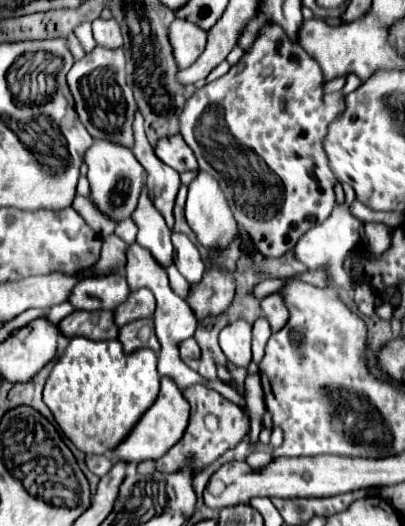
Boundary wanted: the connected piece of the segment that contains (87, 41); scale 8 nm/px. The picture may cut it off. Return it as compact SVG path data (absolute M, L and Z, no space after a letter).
M85 22L85 24L77 26L77 28L75 28L75 36L79 38L79 42L81 42L81 46L83 46L83 50L85 50L87 54L89 54L89 52L93 52L93 48L97 46L97 42L95 42L95 38L93 38L91 24L89 24L89 22Z

